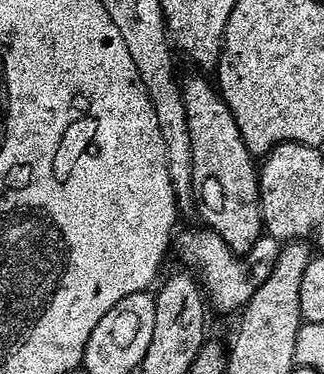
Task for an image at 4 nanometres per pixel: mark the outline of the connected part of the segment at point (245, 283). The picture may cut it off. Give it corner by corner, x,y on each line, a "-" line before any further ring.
210,229
203,231
189,231
183,233
175,241
175,249
178,249
180,255
191,265
197,265
203,275
202,284
206,292
211,293
209,296
210,304
213,304
221,311
238,312
248,304
249,299
254,294
256,286
260,284
270,273
271,267
274,266
275,259
281,253
282,244
277,238
264,234
258,239
257,243
250,249
250,258
254,258
251,275
242,261
236,254
230,251
230,248
224,243
219,235

